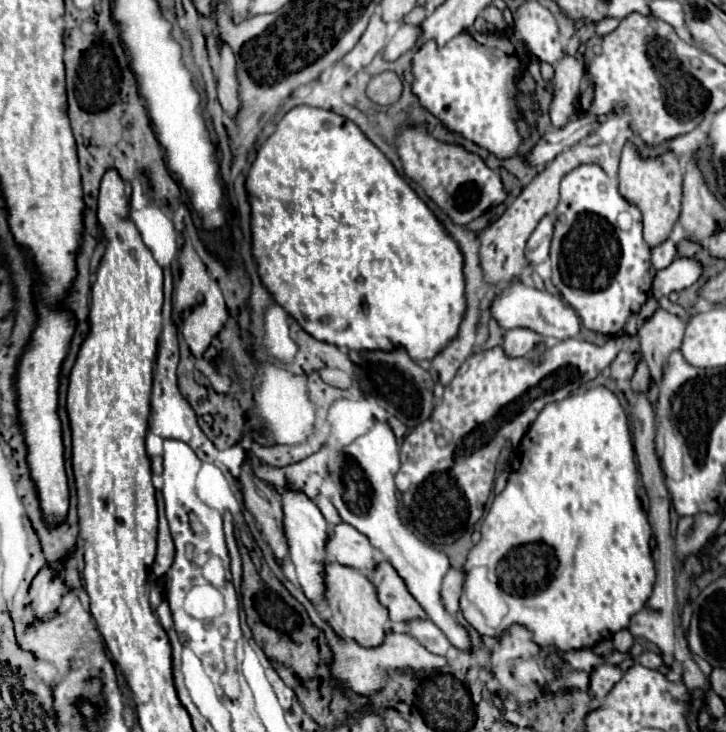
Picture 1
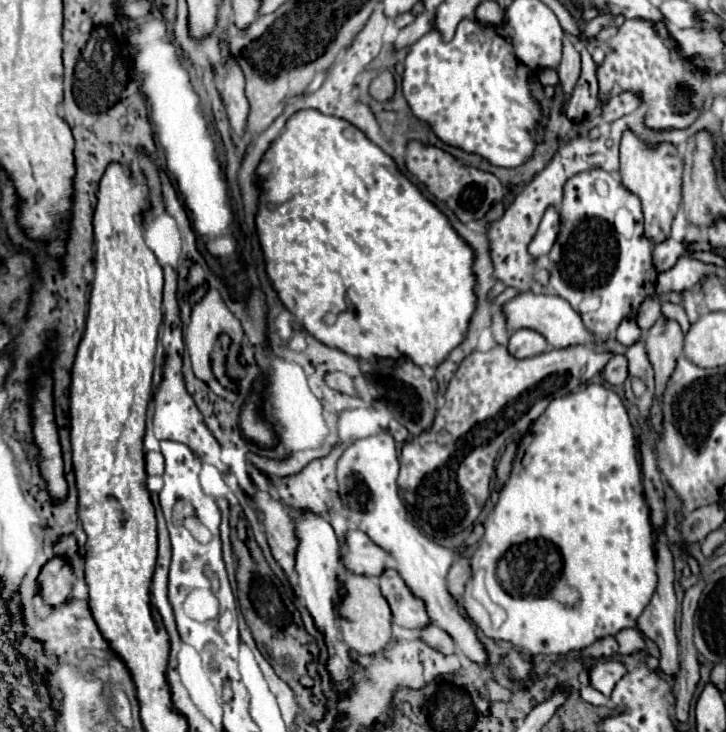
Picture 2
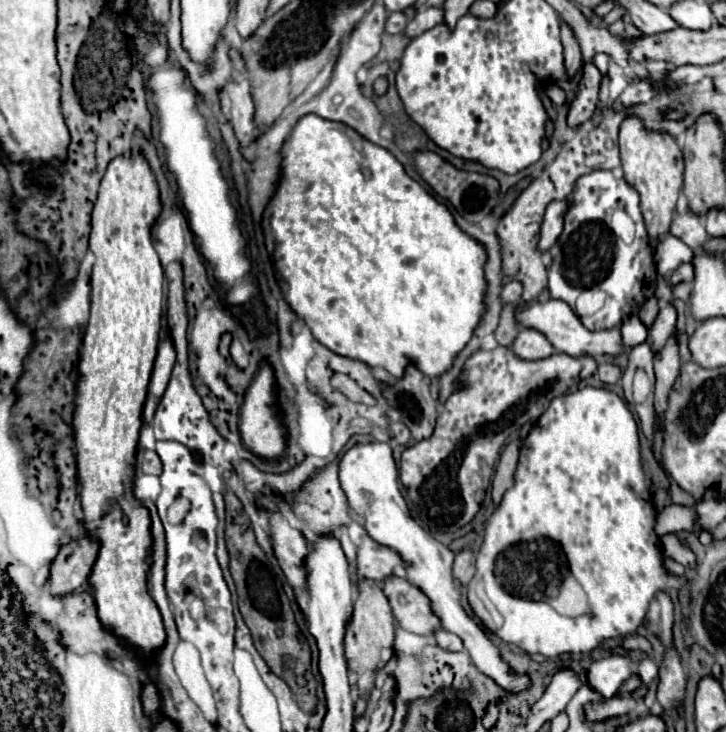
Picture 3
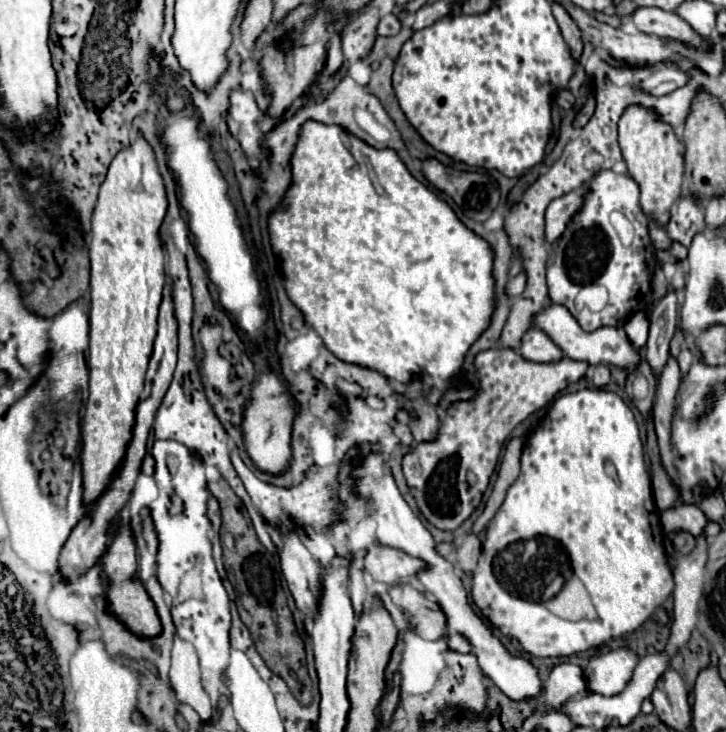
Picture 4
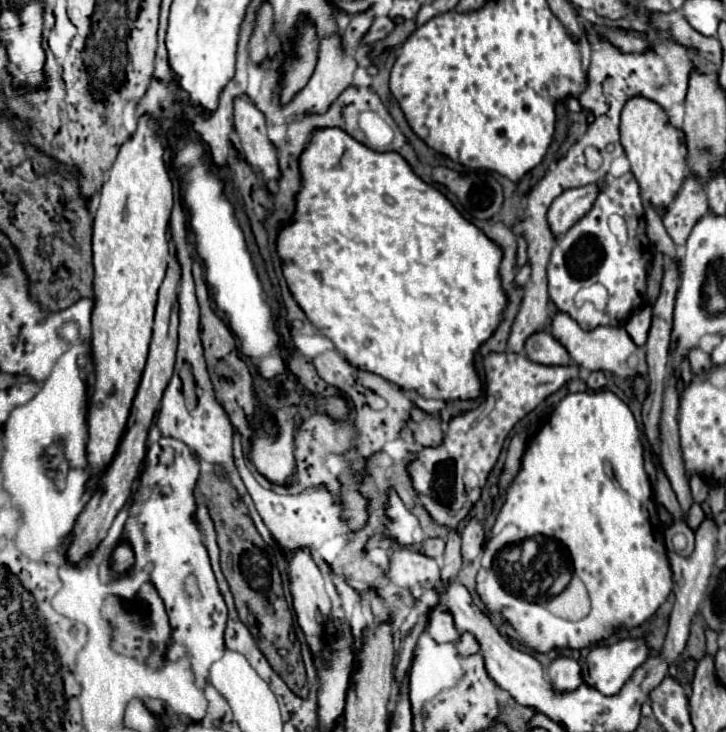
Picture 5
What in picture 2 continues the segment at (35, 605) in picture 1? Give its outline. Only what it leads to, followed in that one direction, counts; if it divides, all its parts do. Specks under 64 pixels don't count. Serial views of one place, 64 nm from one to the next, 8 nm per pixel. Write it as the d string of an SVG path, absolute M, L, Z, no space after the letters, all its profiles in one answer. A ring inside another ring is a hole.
M62 558L50 560L42 568L42 572L40 572L38 580L36 580L44 604L48 604L52 608L64 604L66 598L72 592L74 580L76 580L76 576L74 576L74 570L72 570L70 562L62 560Z

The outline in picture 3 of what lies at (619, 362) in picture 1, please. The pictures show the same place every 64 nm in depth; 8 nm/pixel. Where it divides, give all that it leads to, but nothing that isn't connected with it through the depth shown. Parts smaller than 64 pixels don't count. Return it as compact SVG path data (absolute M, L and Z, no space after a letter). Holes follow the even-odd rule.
M600 364L598 366L598 378L604 382L604 384L616 384L620 378L622 378L622 370L616 366L616 364Z

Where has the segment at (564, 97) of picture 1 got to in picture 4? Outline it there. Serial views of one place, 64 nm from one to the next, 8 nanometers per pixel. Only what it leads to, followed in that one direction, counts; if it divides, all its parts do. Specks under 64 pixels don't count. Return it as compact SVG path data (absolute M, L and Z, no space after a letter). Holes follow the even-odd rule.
M552 4L552 12L554 12L556 22L560 24L560 32L562 32L564 42L568 44L568 48L572 52L572 58L578 60L582 54L582 34L578 30L578 26L574 24L574 20L568 16L568 12L560 4Z

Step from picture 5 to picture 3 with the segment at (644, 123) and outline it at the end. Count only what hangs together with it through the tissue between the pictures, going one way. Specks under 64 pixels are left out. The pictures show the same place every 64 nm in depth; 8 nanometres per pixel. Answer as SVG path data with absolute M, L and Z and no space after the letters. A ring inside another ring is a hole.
M626 118L620 128L620 160L624 180L628 180L628 184L632 184L632 188L636 188L636 192L640 194L640 208L646 220L648 234L654 240L658 236L668 234L676 200L682 190L682 174L684 174L684 160L676 140L664 132L644 130L638 118Z

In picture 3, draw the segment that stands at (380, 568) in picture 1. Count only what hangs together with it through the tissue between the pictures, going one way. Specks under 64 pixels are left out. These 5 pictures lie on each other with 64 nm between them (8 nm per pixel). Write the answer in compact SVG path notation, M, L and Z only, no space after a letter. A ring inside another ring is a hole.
M392 574L388 580L384 580L382 590L394 610L394 618L400 628L430 636L440 626L438 616L430 608L430 600L408 580Z

